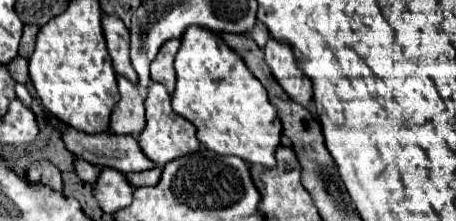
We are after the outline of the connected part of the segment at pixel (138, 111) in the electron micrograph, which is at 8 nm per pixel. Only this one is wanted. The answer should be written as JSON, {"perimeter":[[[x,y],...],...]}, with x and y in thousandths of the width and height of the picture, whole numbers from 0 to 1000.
{"perimeter":[[[252,330],[265,448],[243,520],[239,593],[252,611],[305,611],[318,566],[318,484],[314,484],[314,430],[300,385],[292,385],[283,357],[270,357],[270,339]]]}

